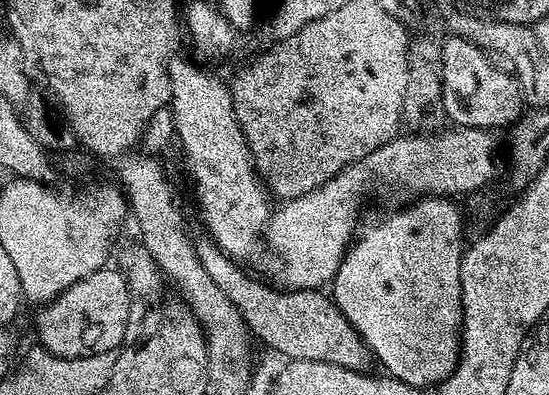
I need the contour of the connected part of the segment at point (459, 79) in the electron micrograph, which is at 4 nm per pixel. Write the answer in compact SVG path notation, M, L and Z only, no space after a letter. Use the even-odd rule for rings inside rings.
M450 36L442 47L442 107L444 116L454 126L466 129L487 129L497 131L500 125L512 126L522 116L523 100L520 83L513 73L499 71L489 62L486 50L480 45L474 45L465 37Z

